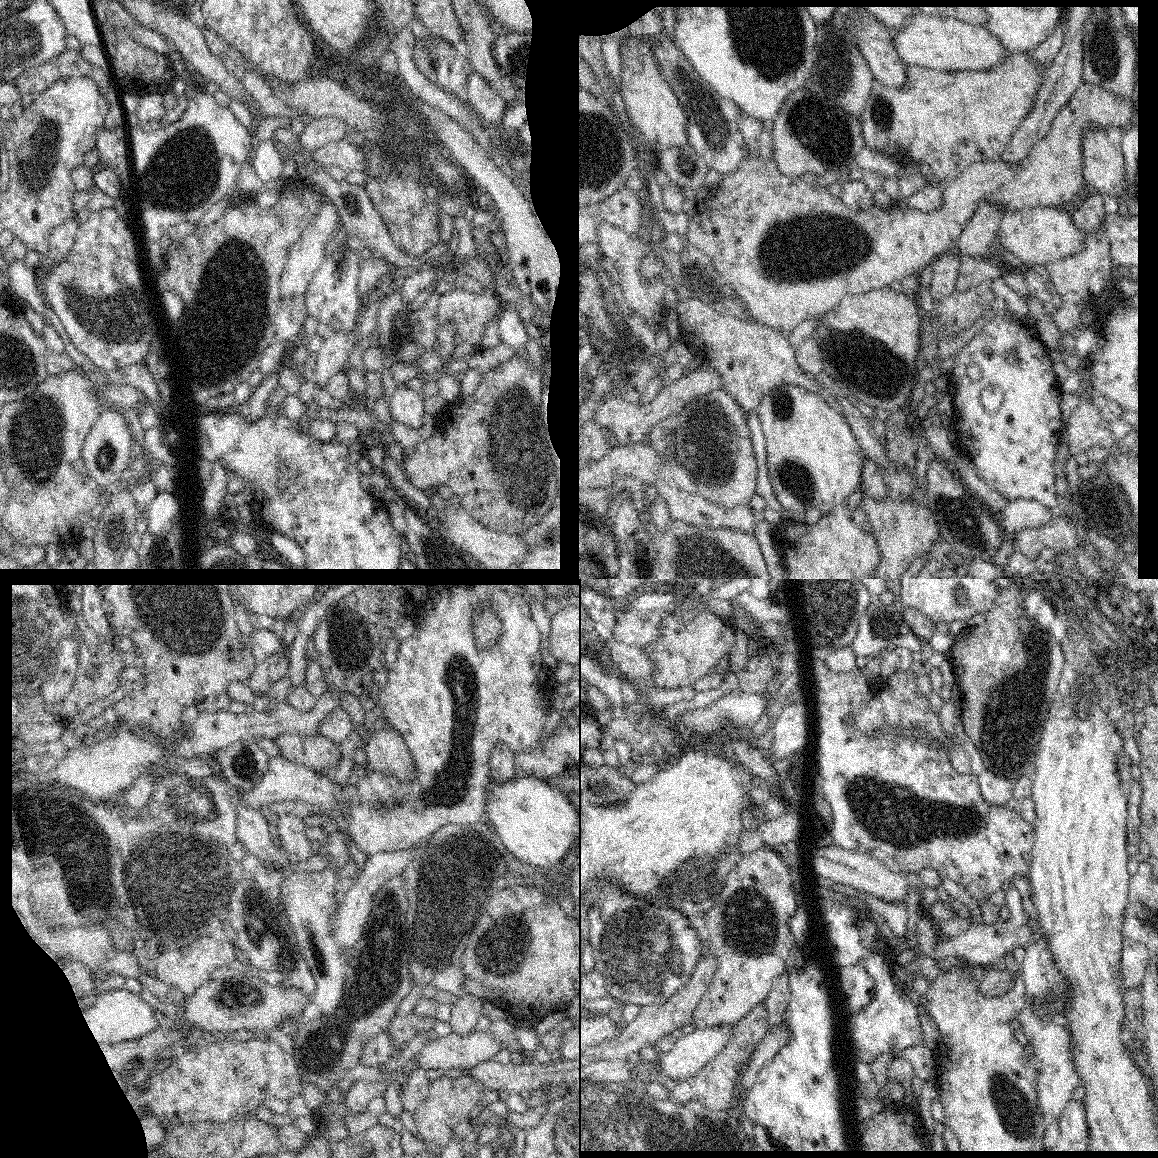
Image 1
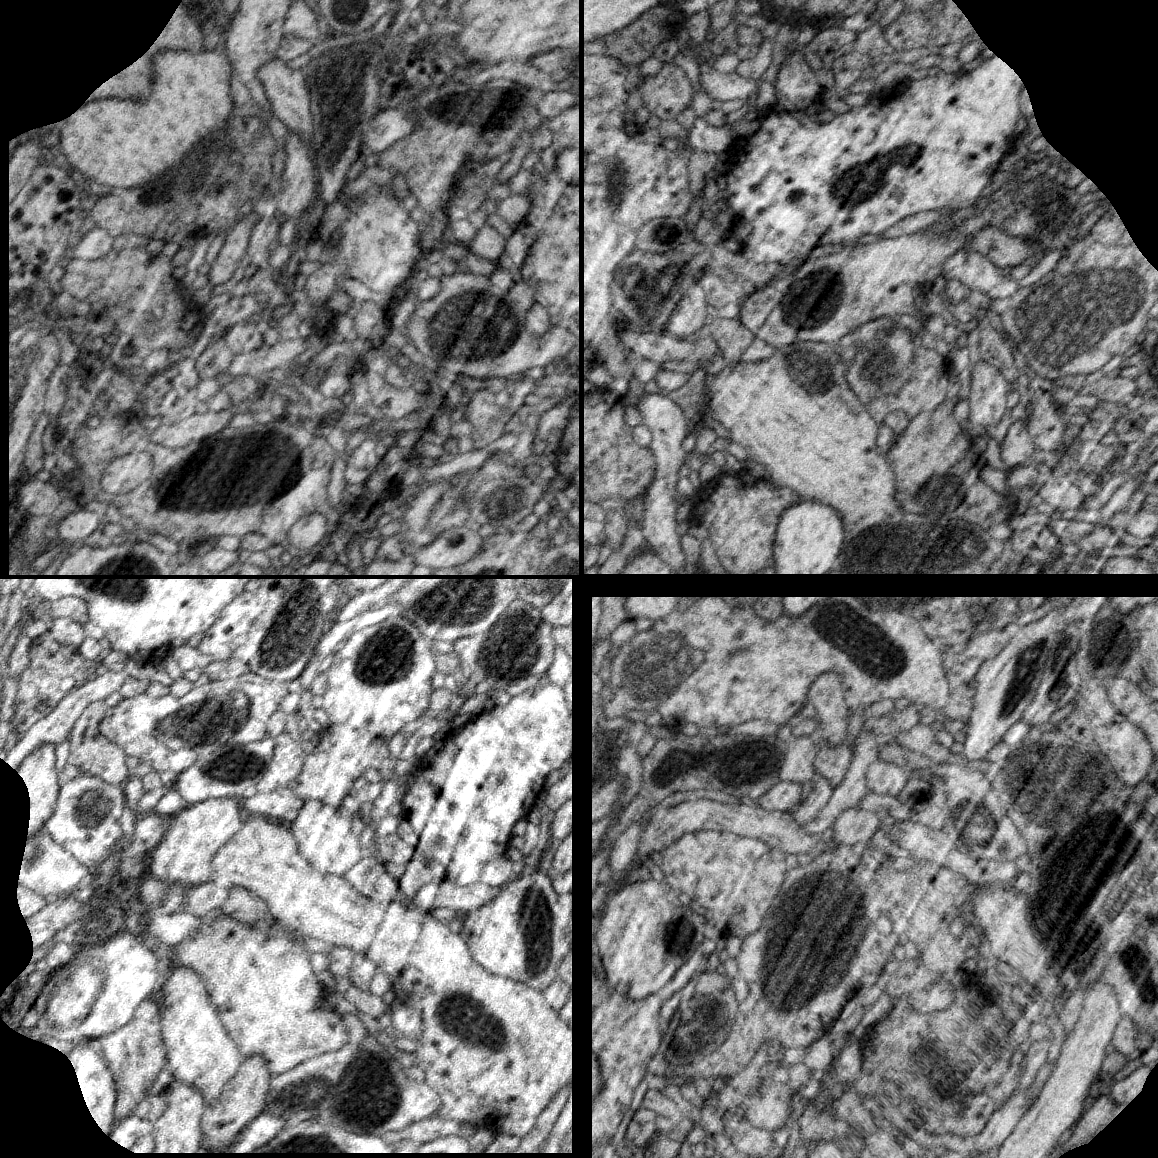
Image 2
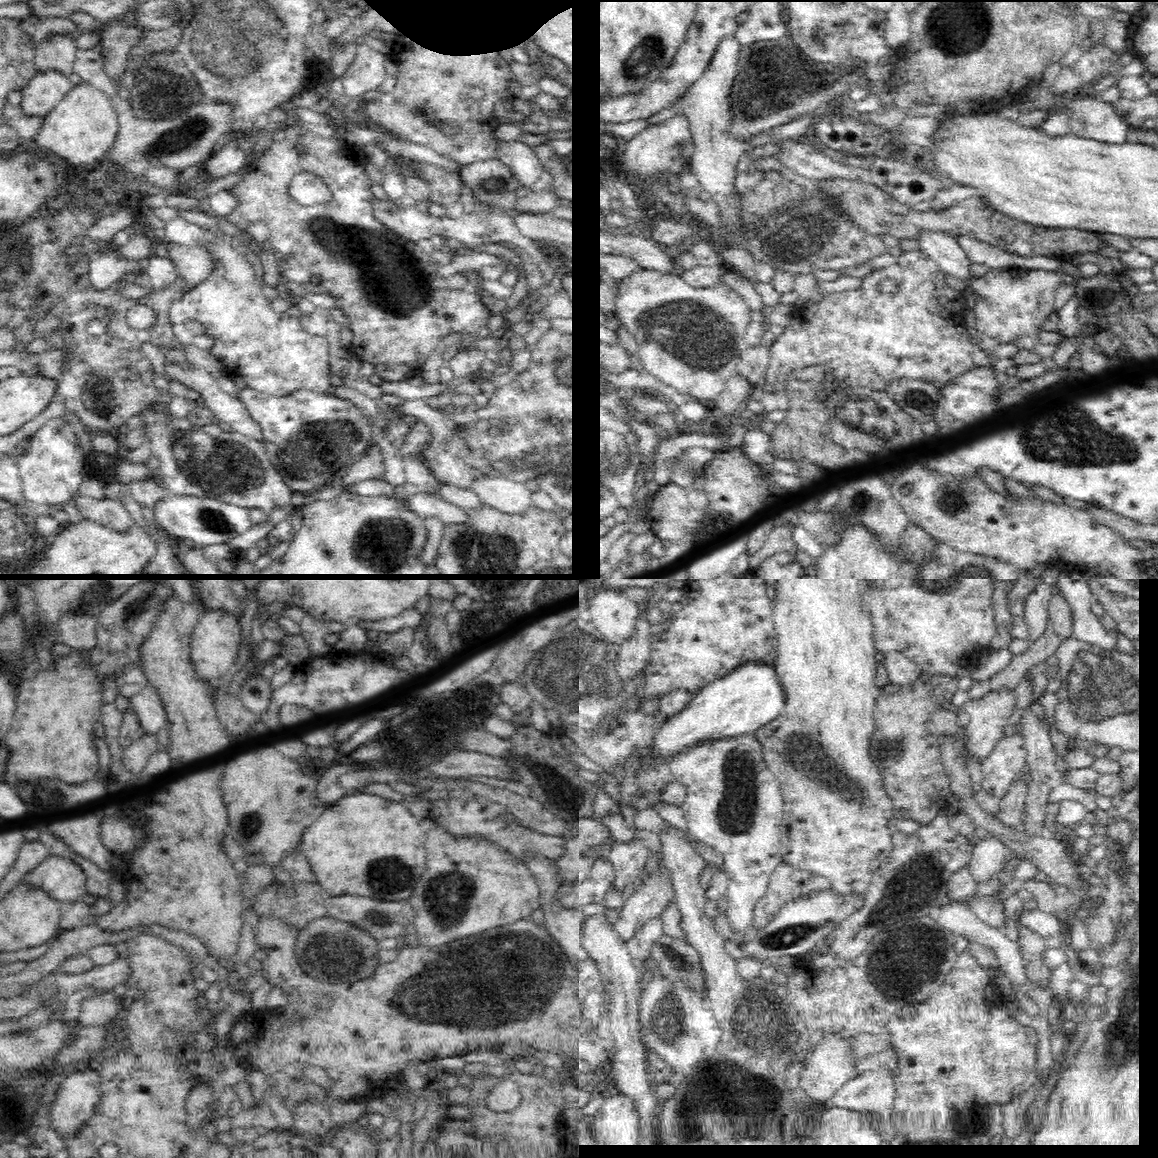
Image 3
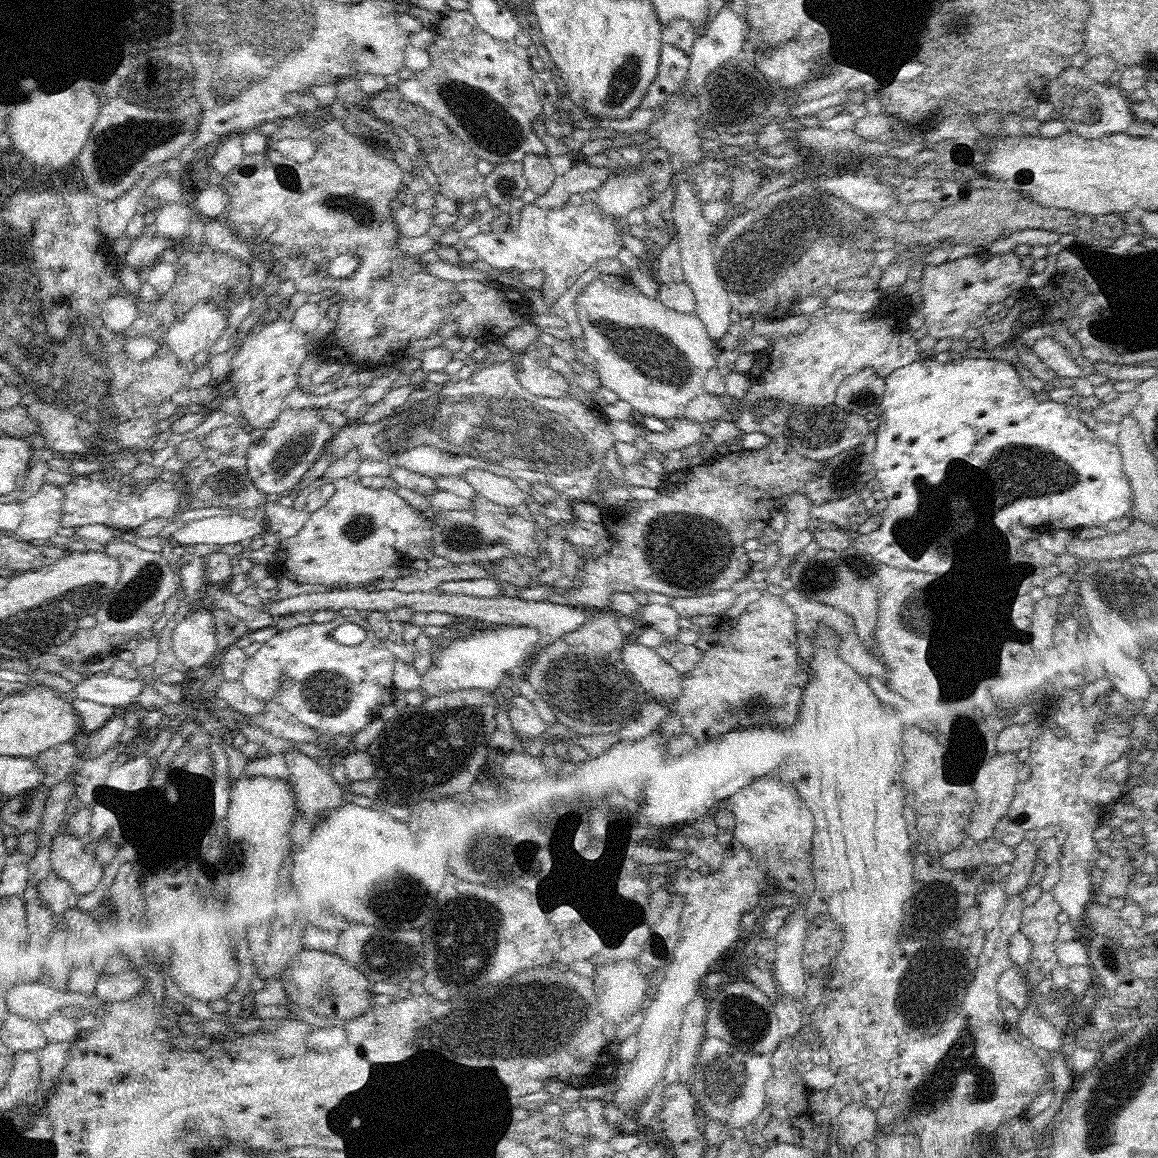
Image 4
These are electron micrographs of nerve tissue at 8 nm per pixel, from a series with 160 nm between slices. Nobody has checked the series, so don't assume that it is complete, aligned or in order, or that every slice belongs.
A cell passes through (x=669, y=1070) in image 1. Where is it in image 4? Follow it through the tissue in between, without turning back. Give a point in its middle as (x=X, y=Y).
(x=1130, y=679)

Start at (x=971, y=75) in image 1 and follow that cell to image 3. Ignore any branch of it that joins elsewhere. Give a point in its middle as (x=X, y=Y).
(x=52, y=737)

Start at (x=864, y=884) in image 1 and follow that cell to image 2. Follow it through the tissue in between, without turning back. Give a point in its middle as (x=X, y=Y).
(x=688, y=314)

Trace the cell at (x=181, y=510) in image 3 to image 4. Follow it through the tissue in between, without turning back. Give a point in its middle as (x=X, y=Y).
(x=222, y=531)

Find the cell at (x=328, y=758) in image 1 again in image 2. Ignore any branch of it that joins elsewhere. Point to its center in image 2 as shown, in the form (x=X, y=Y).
(x=883, y=777)

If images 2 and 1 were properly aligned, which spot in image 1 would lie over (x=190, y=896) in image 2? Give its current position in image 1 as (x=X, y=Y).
(x=1044, y=98)

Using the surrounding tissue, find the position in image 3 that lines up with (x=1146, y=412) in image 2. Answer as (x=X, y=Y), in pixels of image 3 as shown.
(x=1104, y=827)

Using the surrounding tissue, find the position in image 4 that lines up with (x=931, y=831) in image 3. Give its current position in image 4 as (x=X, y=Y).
(x=954, y=855)

